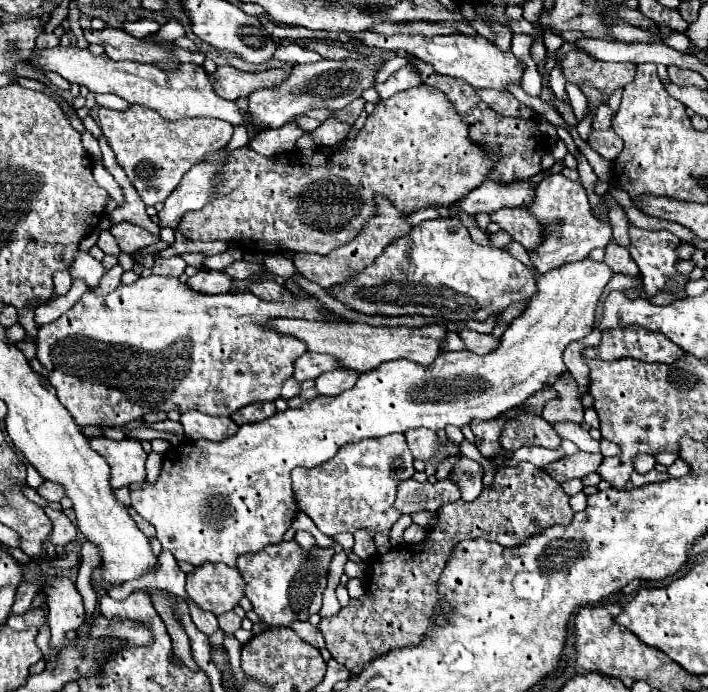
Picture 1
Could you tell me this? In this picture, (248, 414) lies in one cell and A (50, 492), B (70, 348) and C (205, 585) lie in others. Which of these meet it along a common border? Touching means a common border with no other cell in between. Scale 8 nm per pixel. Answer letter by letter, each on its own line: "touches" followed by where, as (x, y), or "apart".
A: apart
B: touches (251, 403)
C: apart

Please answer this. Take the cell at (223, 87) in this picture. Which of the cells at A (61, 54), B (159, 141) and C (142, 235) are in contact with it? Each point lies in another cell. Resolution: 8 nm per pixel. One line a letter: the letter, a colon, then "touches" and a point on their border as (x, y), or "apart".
A: touches (216, 92)
B: apart
C: apart

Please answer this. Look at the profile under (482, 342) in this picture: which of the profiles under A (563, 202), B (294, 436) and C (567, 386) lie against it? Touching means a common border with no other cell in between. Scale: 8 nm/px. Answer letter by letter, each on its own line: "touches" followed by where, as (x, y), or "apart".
A: apart
B: touches (482, 354)
C: apart

